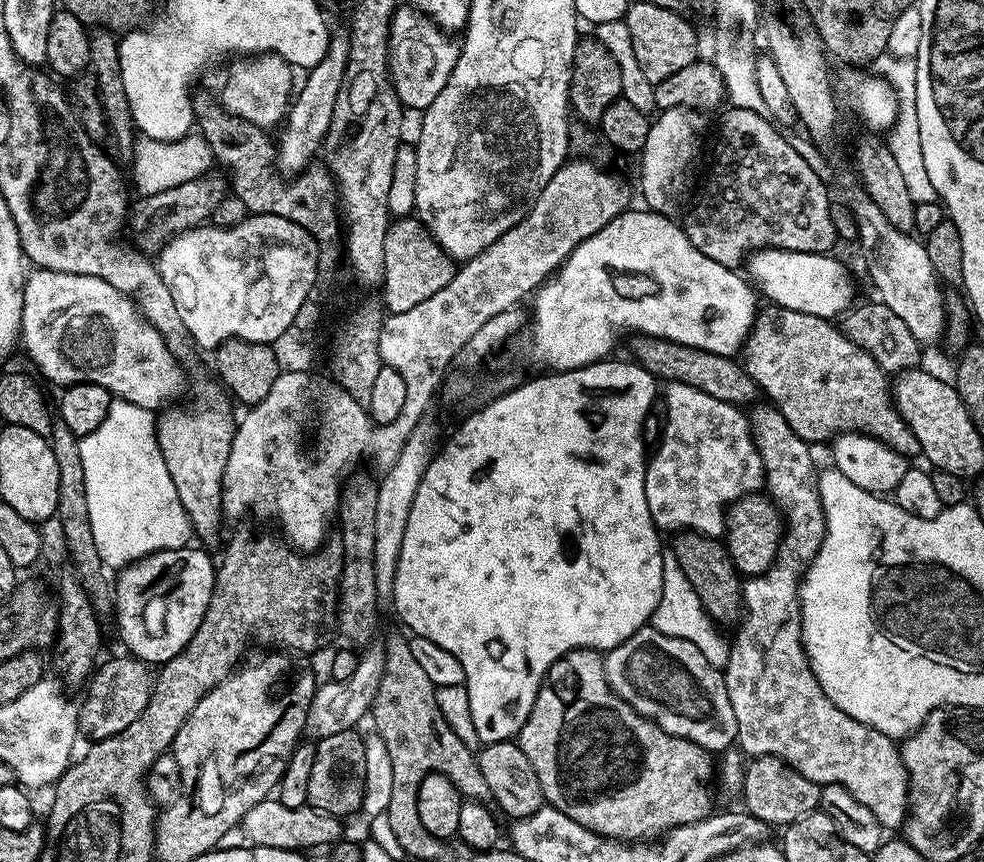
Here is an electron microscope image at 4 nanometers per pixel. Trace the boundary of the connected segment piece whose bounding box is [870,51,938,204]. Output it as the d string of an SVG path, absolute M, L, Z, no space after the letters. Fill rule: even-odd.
M887 51L872 60L870 66L877 75L883 76L896 92L896 118L888 130L886 143L894 156L894 162L901 169L910 196L917 204L937 201L936 191L930 184L930 176L925 163L922 162L921 134L918 129L916 61L914 58L900 59Z

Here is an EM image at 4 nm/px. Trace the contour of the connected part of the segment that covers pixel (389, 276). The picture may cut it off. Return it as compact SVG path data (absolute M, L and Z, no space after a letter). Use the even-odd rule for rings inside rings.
M396 218L386 230L384 247L384 288L383 307L391 314L402 314L402 310L411 310L418 302L426 302L433 294L438 294L450 278L454 278L457 265L451 256L447 256L438 246L428 229L416 218Z

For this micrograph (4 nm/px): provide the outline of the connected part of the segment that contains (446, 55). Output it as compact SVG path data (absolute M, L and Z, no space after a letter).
M407 6L397 7L396 13L392 16L392 24L388 27L388 70L392 77L392 85L396 87L400 103L404 105L405 109L423 110L430 106L430 102L434 102L434 98L438 98L442 86L446 86L460 57L461 45L452 39L453 37L449 33L439 28L430 17L425 16L418 9Z

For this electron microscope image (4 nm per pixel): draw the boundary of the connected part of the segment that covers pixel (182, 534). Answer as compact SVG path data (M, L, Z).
M113 399L106 418L102 418L102 424L90 434L79 437L90 527L101 562L109 569L124 568L151 552L183 548L194 536L193 526L182 502L178 502L174 478L170 478L170 470L166 470L160 443L156 440L157 423L157 417L149 409L134 406L134 402Z

